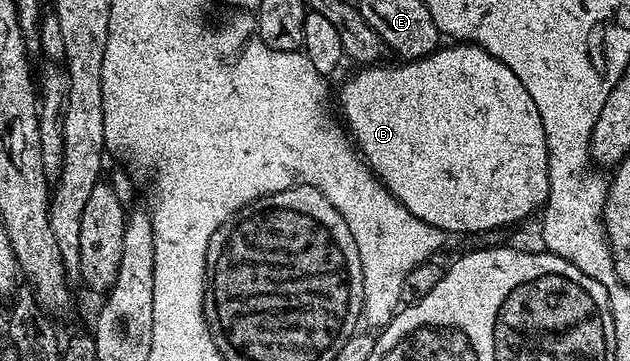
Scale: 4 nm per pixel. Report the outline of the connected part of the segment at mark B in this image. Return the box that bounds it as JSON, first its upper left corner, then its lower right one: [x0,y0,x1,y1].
[341,42,549,234]

